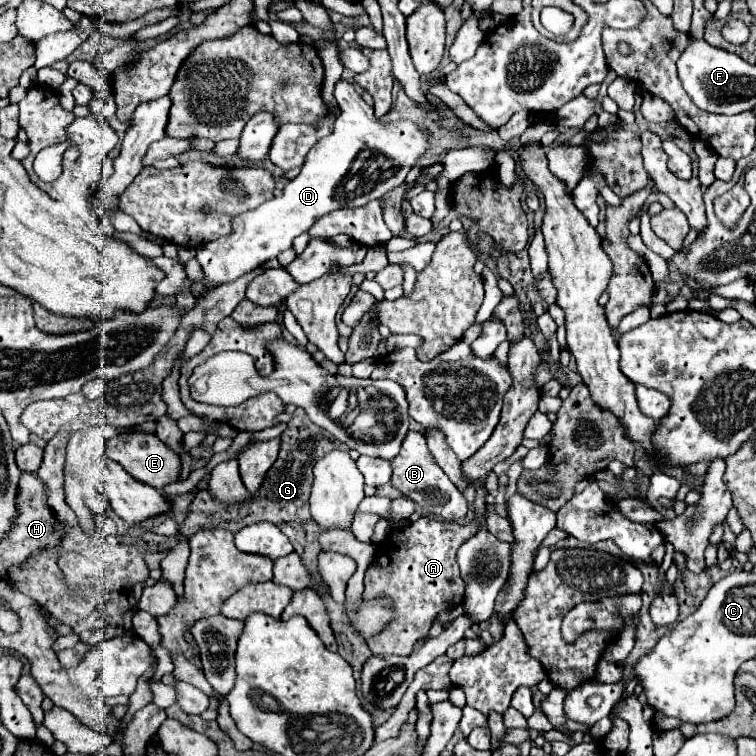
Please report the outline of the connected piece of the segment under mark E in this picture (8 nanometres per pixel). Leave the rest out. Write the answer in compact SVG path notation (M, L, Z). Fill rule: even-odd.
M125 432L115 438L107 440L107 456L115 462L119 462L127 474L131 474L135 480L153 486L161 490L169 482L179 482L179 472L181 472L181 460L179 456L165 444L159 442L157 434L149 432Z

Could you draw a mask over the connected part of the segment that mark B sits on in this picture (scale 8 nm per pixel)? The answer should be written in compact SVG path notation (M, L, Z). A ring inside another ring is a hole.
M409 432L401 444L399 454L391 460L391 468L393 468L393 476L391 476L391 484L393 488L397 488L405 498L413 500L415 504L419 504L425 514L433 514L439 516L443 520L461 520L467 514L467 500L463 498L463 494L451 484L451 480L445 476L445 472L435 464L427 442L425 442L425 434L421 432Z

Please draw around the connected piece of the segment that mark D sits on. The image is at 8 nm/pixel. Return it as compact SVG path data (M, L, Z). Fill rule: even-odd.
M341 78L335 84L335 100L341 108L341 116L335 120L333 132L309 150L299 176L285 186L281 198L233 218L233 232L229 236L197 248L205 290L209 290L211 284L213 288L229 284L291 248L293 238L307 232L323 214L363 206L369 200L381 198L405 180L417 156L425 152L427 140L411 120L383 124L373 116L373 108L363 102L351 82ZM365 152L371 154L367 160L361 158Z

